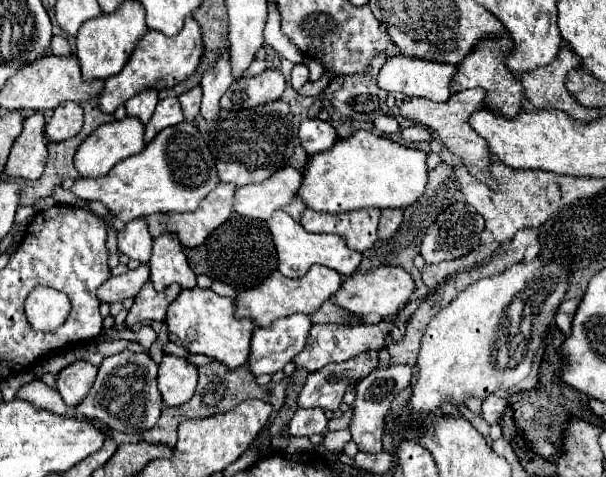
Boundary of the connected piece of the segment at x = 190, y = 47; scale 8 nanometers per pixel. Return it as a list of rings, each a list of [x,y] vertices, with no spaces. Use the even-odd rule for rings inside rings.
[[[192,16],[186,18],[184,28],[180,30],[180,34],[168,38],[164,34],[160,34],[158,30],[148,30],[140,42],[136,42],[134,52],[130,54],[126,66],[122,68],[120,74],[110,76],[104,80],[104,90],[100,92],[98,98],[98,108],[106,114],[114,114],[114,110],[118,106],[122,106],[128,98],[132,98],[134,94],[138,94],[144,88],[170,88],[182,80],[186,80],[198,66],[198,60],[202,56],[202,34],[200,34],[200,26],[196,24],[196,20]]]

